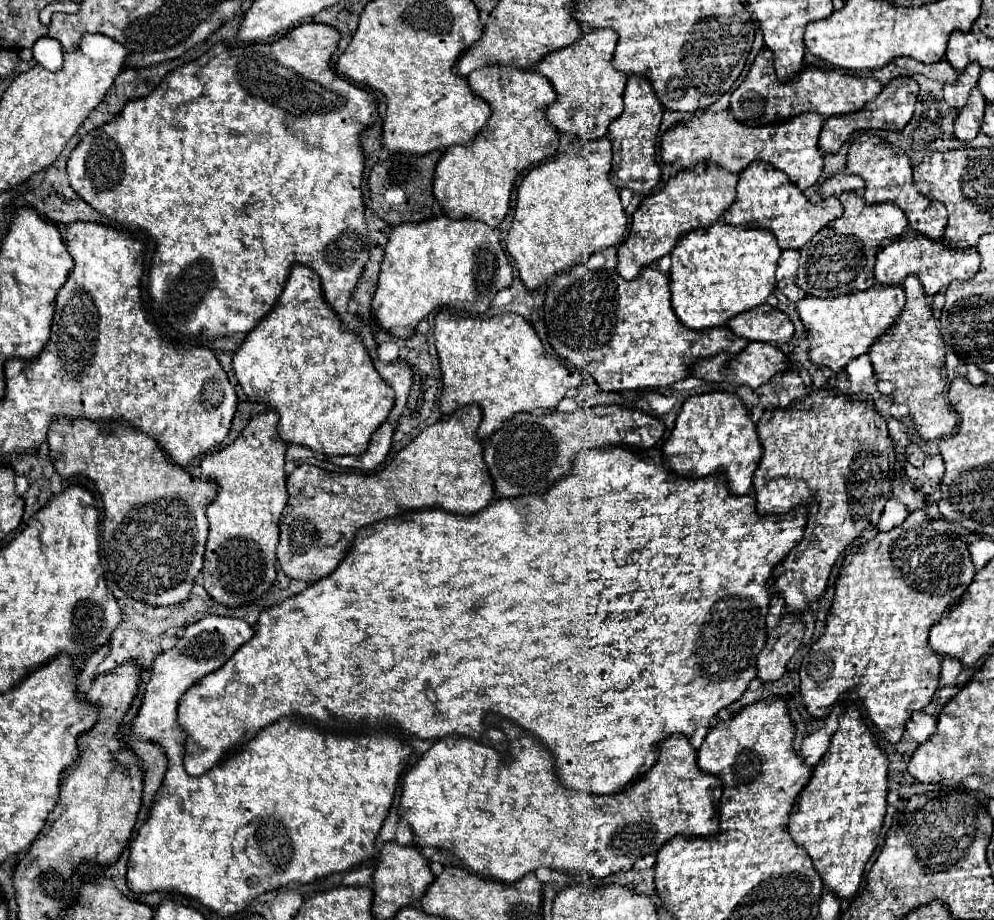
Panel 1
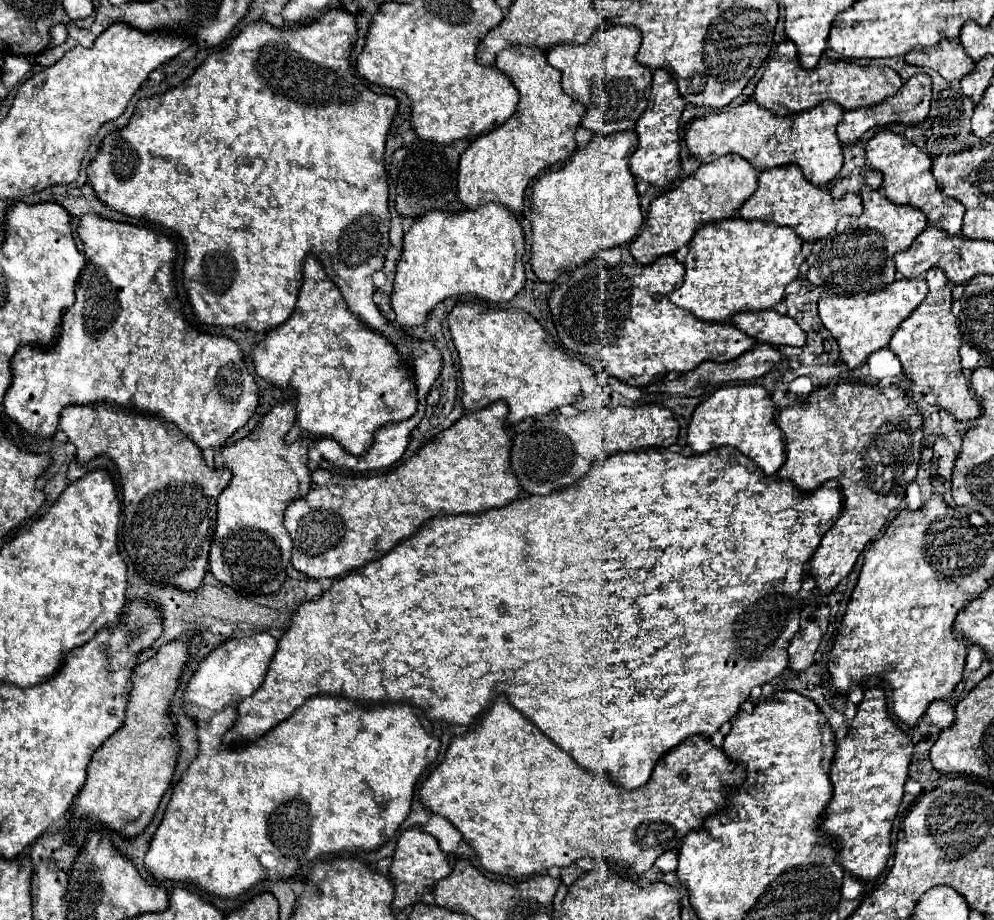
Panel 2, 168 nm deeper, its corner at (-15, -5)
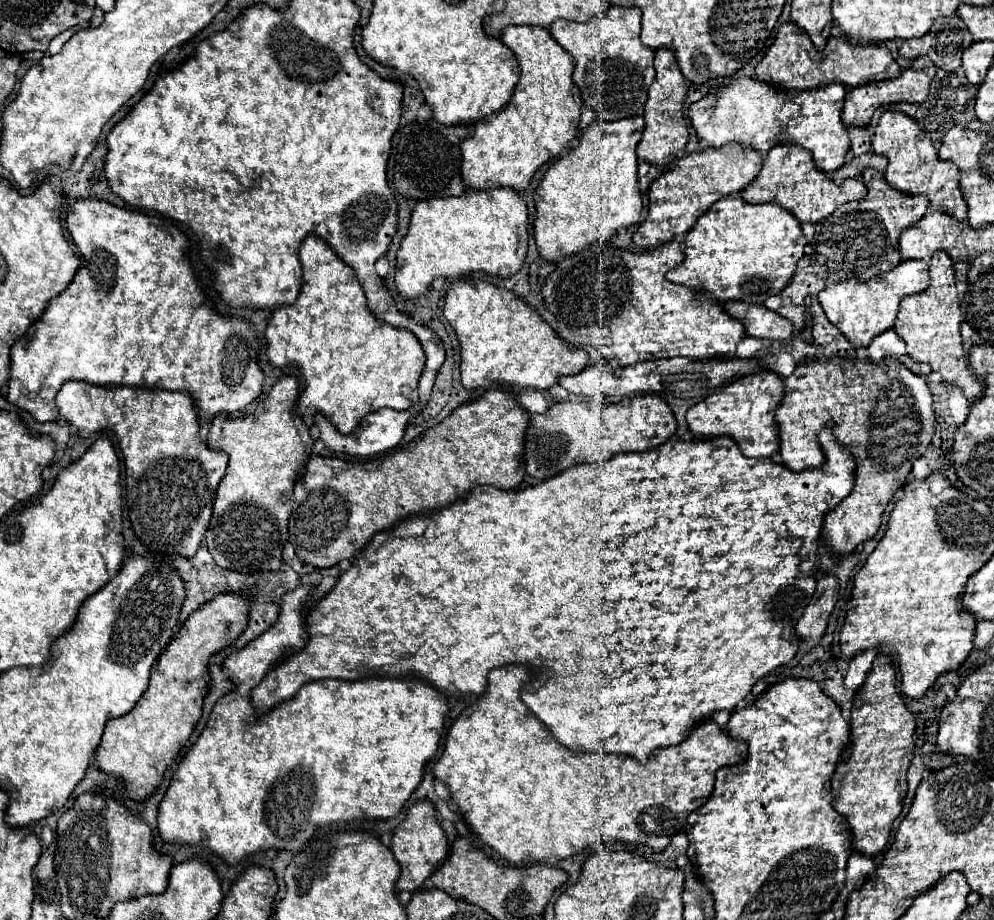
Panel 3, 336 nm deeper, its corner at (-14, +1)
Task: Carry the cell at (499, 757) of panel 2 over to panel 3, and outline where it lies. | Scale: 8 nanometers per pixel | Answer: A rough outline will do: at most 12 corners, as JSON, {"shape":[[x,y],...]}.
{"shape":[[491,670],[435,778],[515,866],[661,852],[747,742],[571,752]]}

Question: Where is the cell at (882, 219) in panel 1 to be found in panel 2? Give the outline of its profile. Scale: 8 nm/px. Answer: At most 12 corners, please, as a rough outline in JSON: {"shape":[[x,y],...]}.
{"shape":[[862,186],[808,256],[826,296],[894,282],[894,254],[926,228],[912,206]]}

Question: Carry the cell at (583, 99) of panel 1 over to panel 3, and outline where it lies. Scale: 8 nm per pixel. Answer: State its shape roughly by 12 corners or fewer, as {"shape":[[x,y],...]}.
{"shape":[[641,10],[555,20],[597,120],[643,114],[655,50]]}

